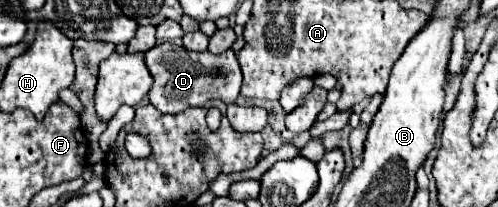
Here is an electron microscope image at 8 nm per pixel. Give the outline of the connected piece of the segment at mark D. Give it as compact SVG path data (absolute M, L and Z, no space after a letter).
M161 43L153 47L153 51L145 53L145 63L153 75L149 101L161 113L179 113L187 107L201 107L211 99L235 103L235 99L239 97L241 67L231 49L221 55L213 55L209 51L189 51L181 43Z

